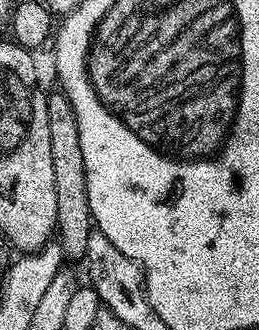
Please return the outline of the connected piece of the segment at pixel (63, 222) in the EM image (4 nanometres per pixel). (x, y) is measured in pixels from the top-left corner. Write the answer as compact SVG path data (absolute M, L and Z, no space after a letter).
M53 90L47 96L49 113L49 141L53 153L53 189L57 193L57 239L63 244L64 256L86 256L93 220L87 192L86 159L83 156L79 125L73 105L62 90Z

